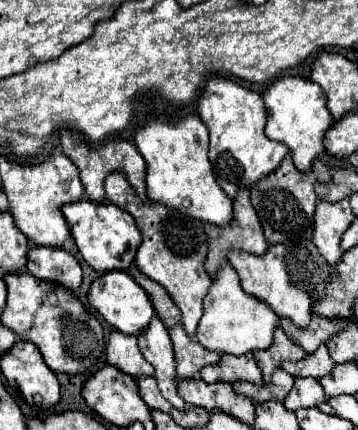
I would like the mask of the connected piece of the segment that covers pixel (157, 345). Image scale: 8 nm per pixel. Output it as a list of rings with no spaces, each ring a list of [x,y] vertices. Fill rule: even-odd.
[[[155,315],[151,325],[137,337],[139,349],[143,357],[155,367],[155,379],[159,385],[161,395],[179,411],[187,409],[187,403],[181,399],[177,391],[177,377],[175,377],[175,355],[169,333],[161,319]]]

